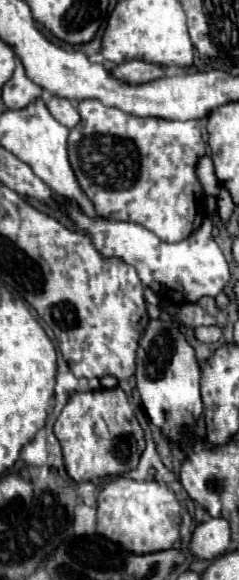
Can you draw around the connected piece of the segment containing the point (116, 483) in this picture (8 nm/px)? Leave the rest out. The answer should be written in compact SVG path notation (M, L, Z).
M114 477L98 495L98 533L130 553L142 555L172 549L180 539L180 523L180 503L162 480L134 481L128 477Z

